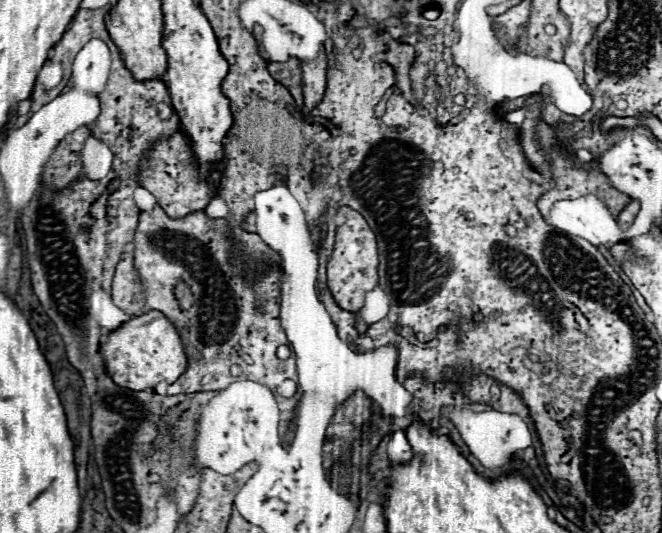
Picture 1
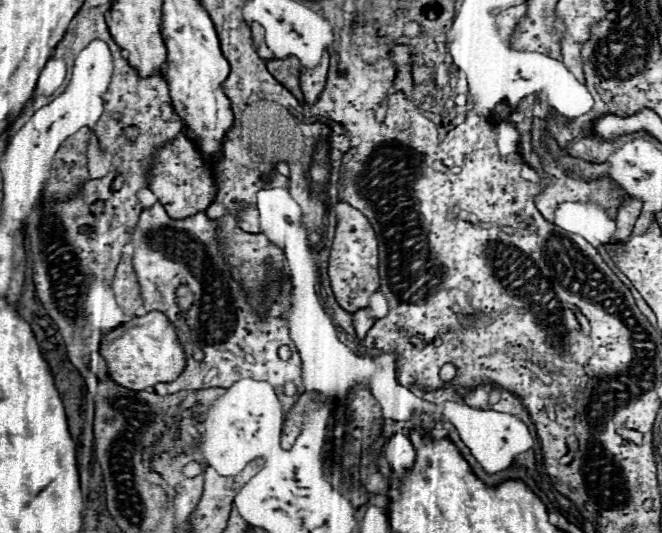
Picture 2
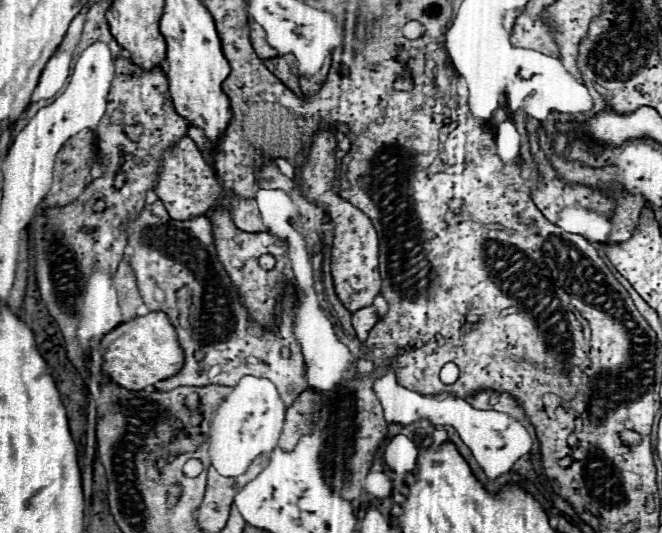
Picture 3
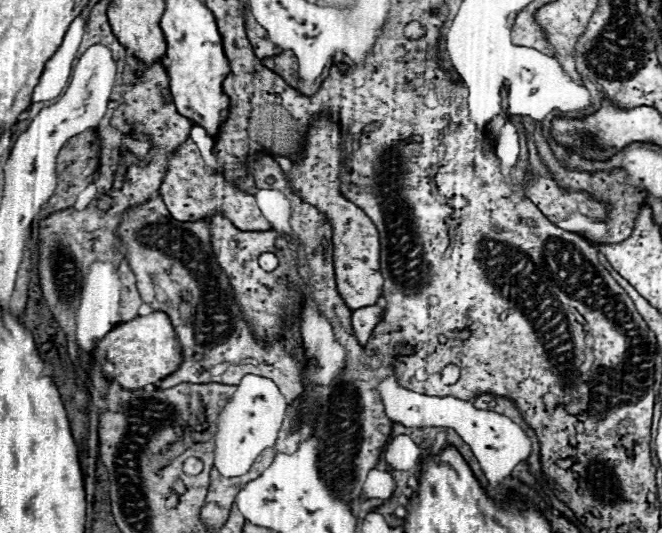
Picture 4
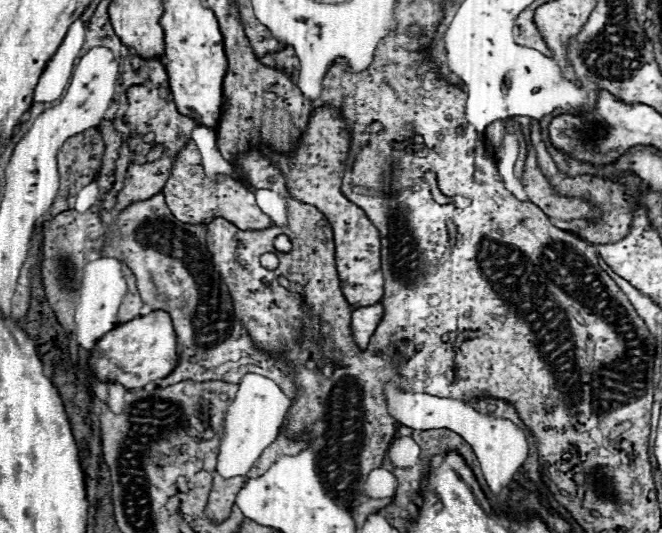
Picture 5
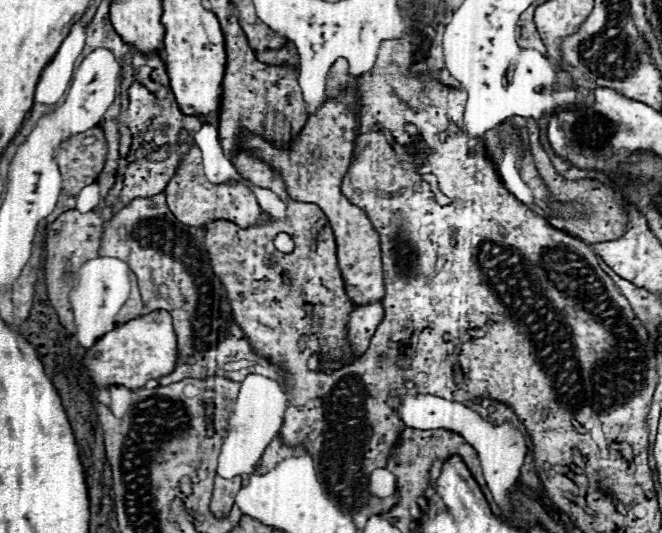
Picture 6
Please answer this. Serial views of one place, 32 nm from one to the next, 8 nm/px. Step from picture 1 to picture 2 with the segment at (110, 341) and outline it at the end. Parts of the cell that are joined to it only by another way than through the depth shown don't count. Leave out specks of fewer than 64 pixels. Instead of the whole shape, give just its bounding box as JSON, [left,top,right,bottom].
[100,312,186,390]

